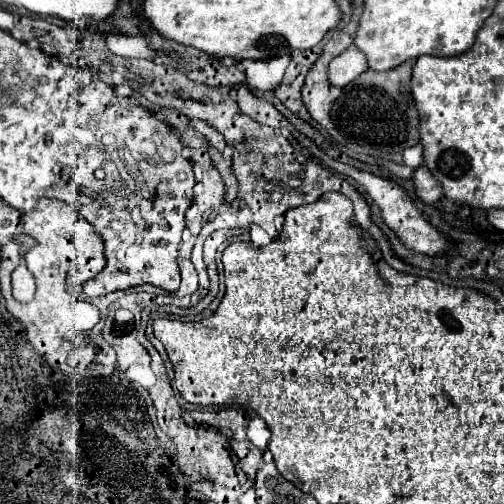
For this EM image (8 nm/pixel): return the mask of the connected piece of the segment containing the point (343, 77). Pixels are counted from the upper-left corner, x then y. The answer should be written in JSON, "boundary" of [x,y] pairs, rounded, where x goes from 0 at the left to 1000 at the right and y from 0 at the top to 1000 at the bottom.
{"boundary":[[[690,93],[679,109],[663,113],[651,129],[651,161],[659,173],[683,173],[730,137],[722,109],[706,93]]]}

